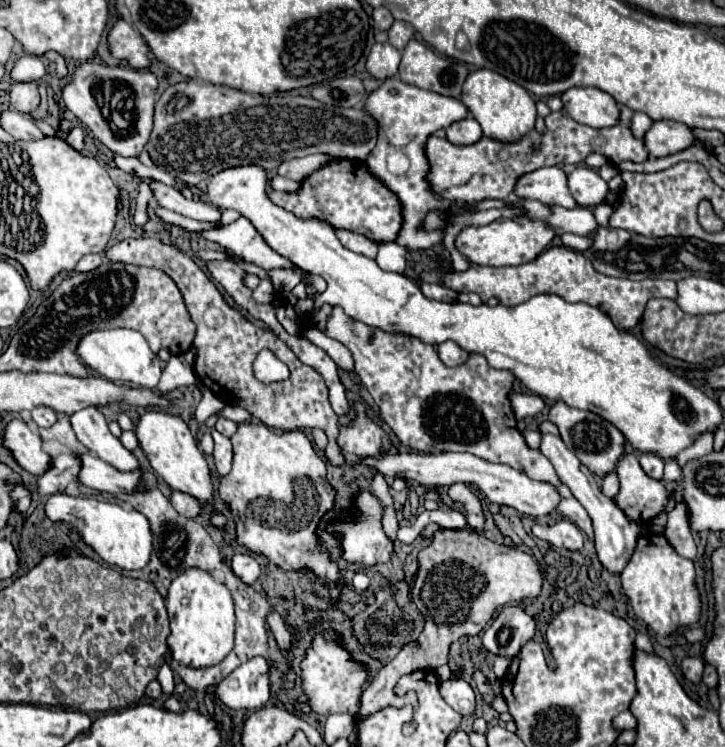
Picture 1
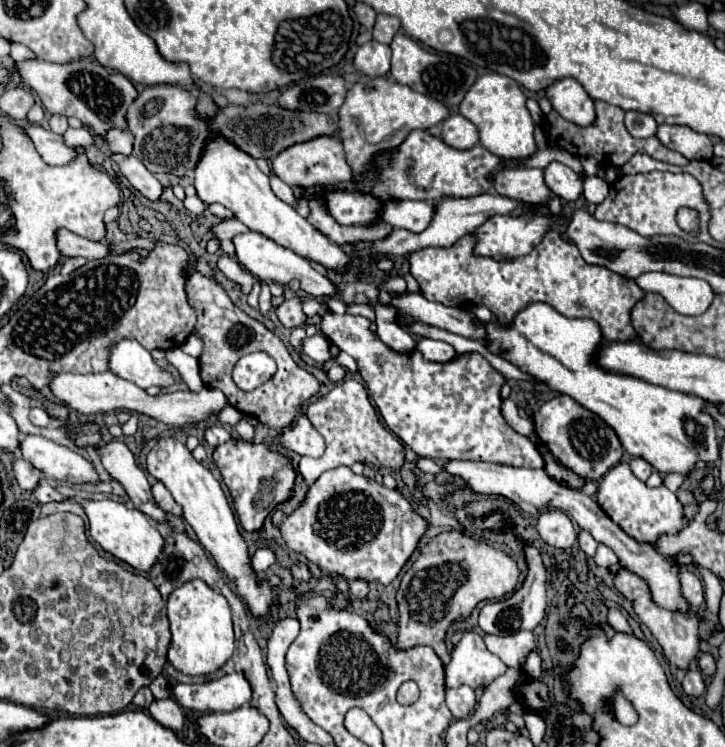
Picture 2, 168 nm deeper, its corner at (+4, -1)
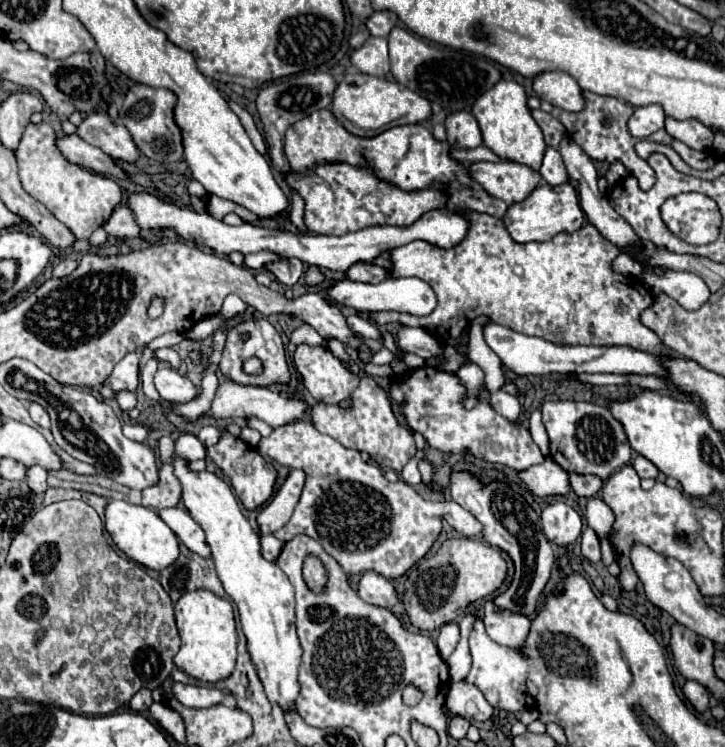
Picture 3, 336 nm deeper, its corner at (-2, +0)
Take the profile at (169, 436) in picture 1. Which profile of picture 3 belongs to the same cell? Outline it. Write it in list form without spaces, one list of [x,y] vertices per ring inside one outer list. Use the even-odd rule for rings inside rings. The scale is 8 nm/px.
[[[169,436],[159,440],[159,460],[173,466],[173,472],[183,488],[183,504],[191,518],[201,524],[207,534],[207,544],[211,546],[219,580],[239,608],[241,626],[247,636],[247,650],[257,666],[267,698],[277,702],[283,710],[291,710],[299,694],[297,670],[301,664],[301,646],[295,632],[295,598],[289,578],[277,564],[271,564],[261,556],[259,534],[241,514],[239,500],[221,478],[207,470],[191,470],[189,462],[175,454],[175,442]]]

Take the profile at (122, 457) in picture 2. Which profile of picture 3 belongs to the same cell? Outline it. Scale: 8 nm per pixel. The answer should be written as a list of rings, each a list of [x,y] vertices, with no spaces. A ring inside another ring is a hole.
[[[165,508],[157,512],[159,518],[177,534],[177,538],[195,554],[207,558],[211,556],[211,550],[205,542],[205,532],[203,528],[189,516],[189,512],[179,510],[179,508]]]

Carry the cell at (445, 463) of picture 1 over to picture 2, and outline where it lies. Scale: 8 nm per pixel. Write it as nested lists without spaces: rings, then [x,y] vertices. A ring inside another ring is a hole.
[[[449,461],[445,469],[451,475],[459,475],[463,481],[467,481],[473,491],[485,493],[485,495],[503,495],[517,503],[525,513],[539,515],[545,509],[561,509],[567,515],[573,517],[573,521],[579,525],[579,529],[585,529],[593,535],[597,543],[605,543],[611,547],[617,557],[621,559],[621,567],[627,571],[633,571],[641,579],[647,581],[651,599],[655,605],[673,611],[673,613],[689,613],[689,603],[681,595],[681,583],[679,583],[679,563],[673,557],[665,557],[657,553],[651,545],[639,543],[633,537],[629,537],[617,523],[613,523],[599,507],[599,503],[593,497],[583,495],[577,489],[571,489],[563,483],[557,483],[553,477],[547,475],[545,469],[519,469],[519,467],[507,467],[497,463],[485,463],[485,461]]]

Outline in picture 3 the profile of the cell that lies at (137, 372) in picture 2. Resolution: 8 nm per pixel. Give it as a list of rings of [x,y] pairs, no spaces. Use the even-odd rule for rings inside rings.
[[[159,368],[155,372],[155,388],[159,390],[161,398],[169,402],[189,402],[197,394],[191,380],[173,368]]]

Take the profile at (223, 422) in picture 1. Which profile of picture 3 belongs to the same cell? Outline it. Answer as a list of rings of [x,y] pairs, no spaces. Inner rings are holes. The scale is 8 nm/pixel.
[[[203,426],[197,436],[199,436],[199,440],[201,440],[205,446],[213,446],[213,444],[217,444],[217,442],[221,440],[221,434],[223,434],[223,432],[221,432],[221,428],[217,428],[217,426]]]

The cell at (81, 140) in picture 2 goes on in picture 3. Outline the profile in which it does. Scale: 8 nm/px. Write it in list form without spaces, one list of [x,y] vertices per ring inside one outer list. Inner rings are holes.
[[[103,110],[85,116],[81,126],[77,128],[77,134],[85,142],[101,148],[105,154],[109,154],[115,160],[123,160],[129,164],[135,164],[139,160],[139,154],[137,154],[139,150],[129,130],[123,124],[111,122],[109,114]]]

